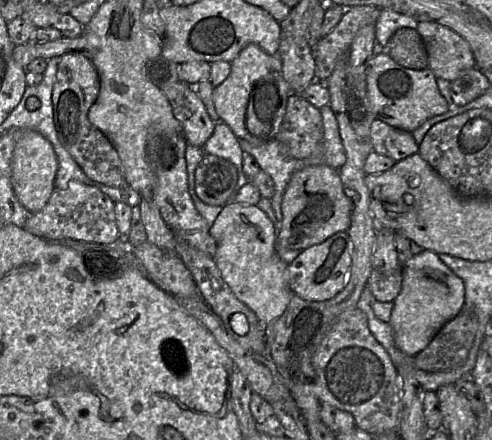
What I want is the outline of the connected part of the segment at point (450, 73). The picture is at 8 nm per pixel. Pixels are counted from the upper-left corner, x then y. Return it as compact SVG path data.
M418 22L416 30L421 36L429 68L436 78L452 82L467 69L476 67L469 43L458 33L436 22Z

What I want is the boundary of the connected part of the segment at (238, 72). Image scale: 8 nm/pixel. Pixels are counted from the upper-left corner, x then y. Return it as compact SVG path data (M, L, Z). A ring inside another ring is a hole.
M250 43L230 64L229 76L213 90L211 96L219 121L225 123L238 140L245 140L254 146L275 139L291 94L282 74L281 59Z

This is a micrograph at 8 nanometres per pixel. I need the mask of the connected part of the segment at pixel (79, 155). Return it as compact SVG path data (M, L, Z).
M68 53L59 57L52 89L53 122L57 138L88 178L122 188L127 186L123 164L110 140L88 120L88 112L97 99L100 81L90 59Z

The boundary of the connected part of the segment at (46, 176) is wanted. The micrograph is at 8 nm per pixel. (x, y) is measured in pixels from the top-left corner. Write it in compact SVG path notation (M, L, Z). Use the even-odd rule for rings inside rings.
M36 131L22 132L13 152L11 181L17 199L30 213L40 211L47 204L55 188L57 170L58 159L52 144Z

